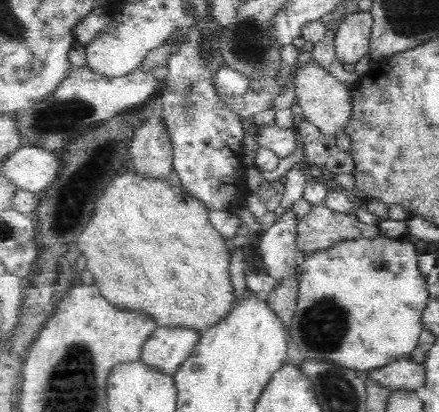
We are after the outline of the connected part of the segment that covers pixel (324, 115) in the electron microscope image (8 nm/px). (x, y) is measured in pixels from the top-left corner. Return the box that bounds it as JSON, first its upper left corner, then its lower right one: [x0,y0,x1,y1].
[295,59,351,136]

